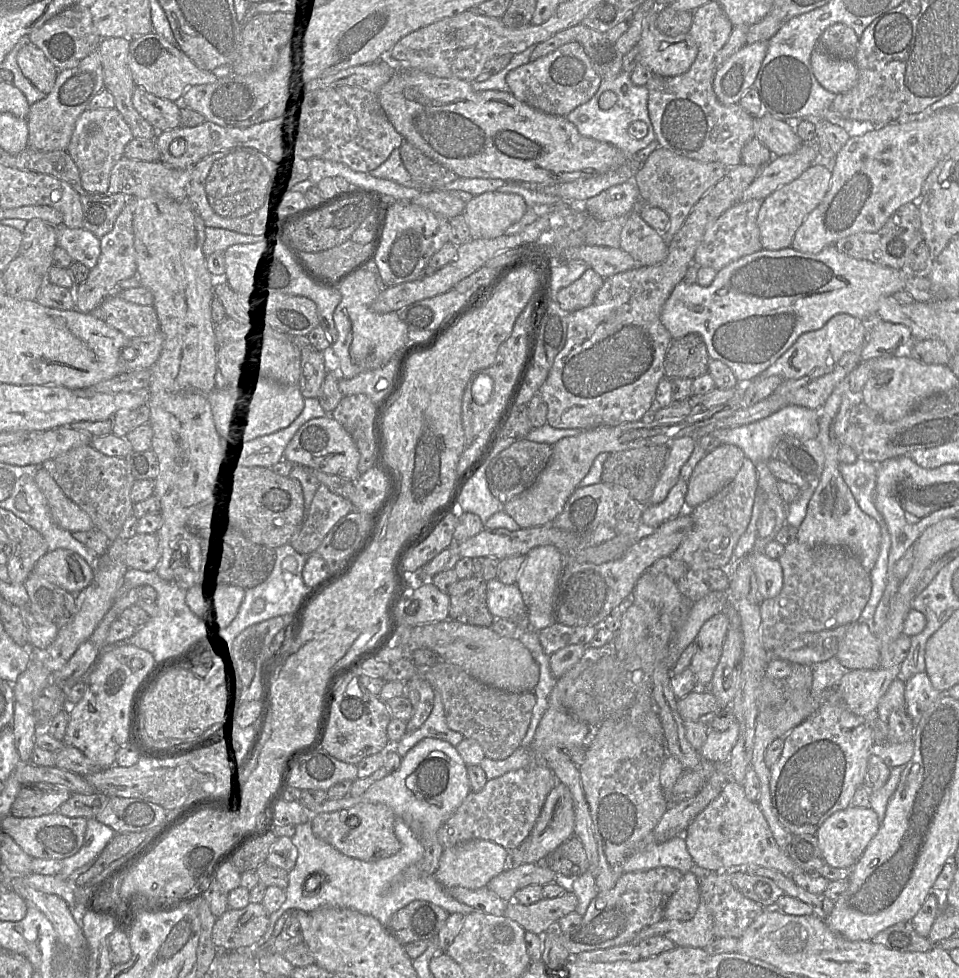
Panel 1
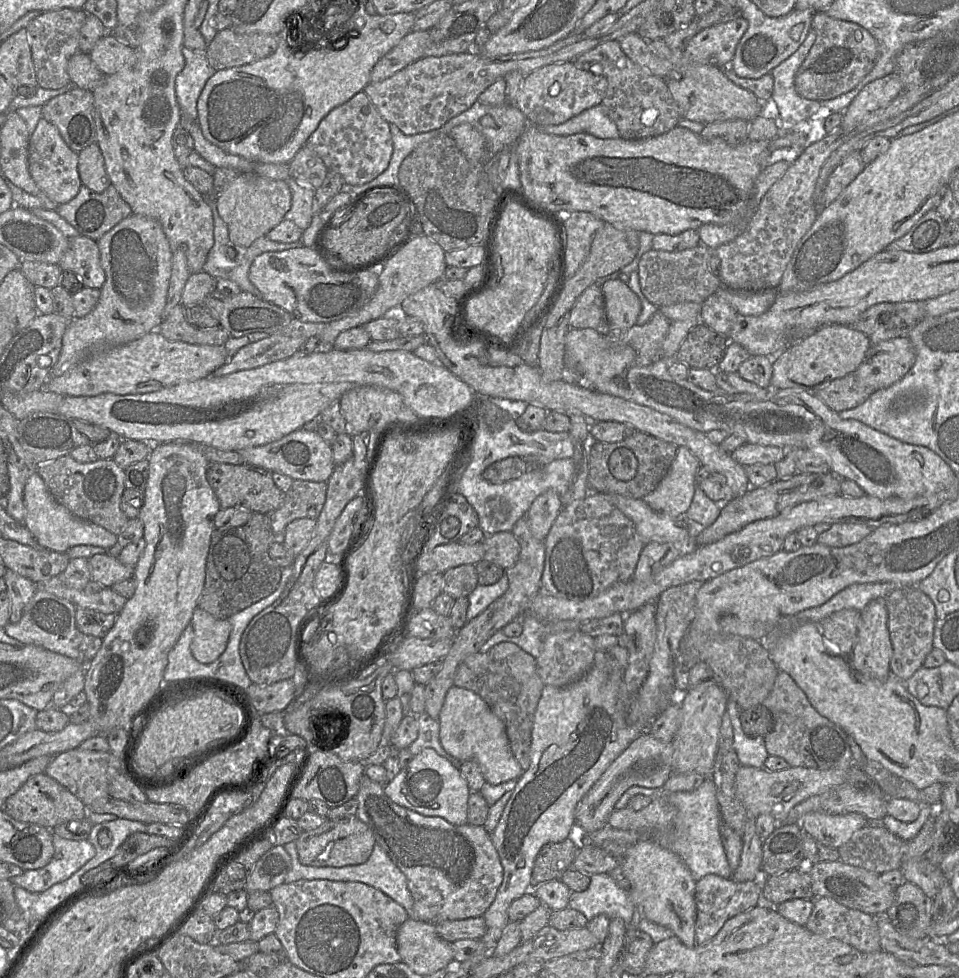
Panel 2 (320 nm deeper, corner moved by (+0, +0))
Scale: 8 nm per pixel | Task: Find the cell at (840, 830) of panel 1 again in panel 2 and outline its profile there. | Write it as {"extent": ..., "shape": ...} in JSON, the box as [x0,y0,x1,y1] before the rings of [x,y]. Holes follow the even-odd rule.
{"extent":[799,812,868,849],"shape":[[[824,812],[807,813],[799,823],[808,835],[835,849],[847,843],[867,824],[868,820],[858,813],[834,815]]]}

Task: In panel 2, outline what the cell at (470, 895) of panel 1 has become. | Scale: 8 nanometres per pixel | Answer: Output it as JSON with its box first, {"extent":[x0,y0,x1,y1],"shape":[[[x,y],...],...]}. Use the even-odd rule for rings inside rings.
{"extent":[357,775,503,923],"shape":[[[363,775],[358,794],[357,817],[372,830],[379,844],[403,872],[413,898],[418,920],[438,923],[482,916],[495,899],[503,880],[503,867],[491,835],[483,826],[454,825],[441,817],[424,816],[394,803],[384,792],[384,785]]]}

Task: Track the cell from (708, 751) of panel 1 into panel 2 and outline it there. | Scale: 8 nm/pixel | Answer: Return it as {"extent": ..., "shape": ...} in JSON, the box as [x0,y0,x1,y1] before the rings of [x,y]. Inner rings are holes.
{"extent":[729,703,769,768],"shape":[[[733,703],[729,704],[729,714],[733,729],[733,746],[741,766],[763,768],[769,754],[765,747],[764,737],[748,736],[744,733],[740,712]]]}

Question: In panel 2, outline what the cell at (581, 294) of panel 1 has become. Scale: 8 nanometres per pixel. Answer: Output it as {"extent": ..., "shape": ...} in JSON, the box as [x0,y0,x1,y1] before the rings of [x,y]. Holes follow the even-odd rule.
{"extent":[602,279,641,331],"shape":[[[620,279],[606,281],[602,286],[605,311],[612,331],[634,326],[641,312],[641,301]]]}

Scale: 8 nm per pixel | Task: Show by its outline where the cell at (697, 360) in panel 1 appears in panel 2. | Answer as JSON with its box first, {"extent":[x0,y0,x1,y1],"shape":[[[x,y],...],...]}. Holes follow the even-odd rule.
{"extent":[676,322,728,369],"shape":[[[700,322],[681,343],[676,360],[689,368],[716,369],[724,357],[728,343],[728,338]]]}

